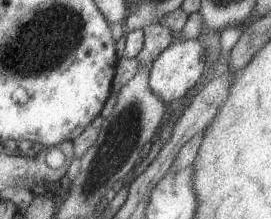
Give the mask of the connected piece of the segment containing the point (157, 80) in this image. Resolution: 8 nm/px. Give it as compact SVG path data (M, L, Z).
M198 38L173 42L152 63L149 70L149 88L160 101L175 106L182 97L195 85L198 85L204 74L204 45Z

